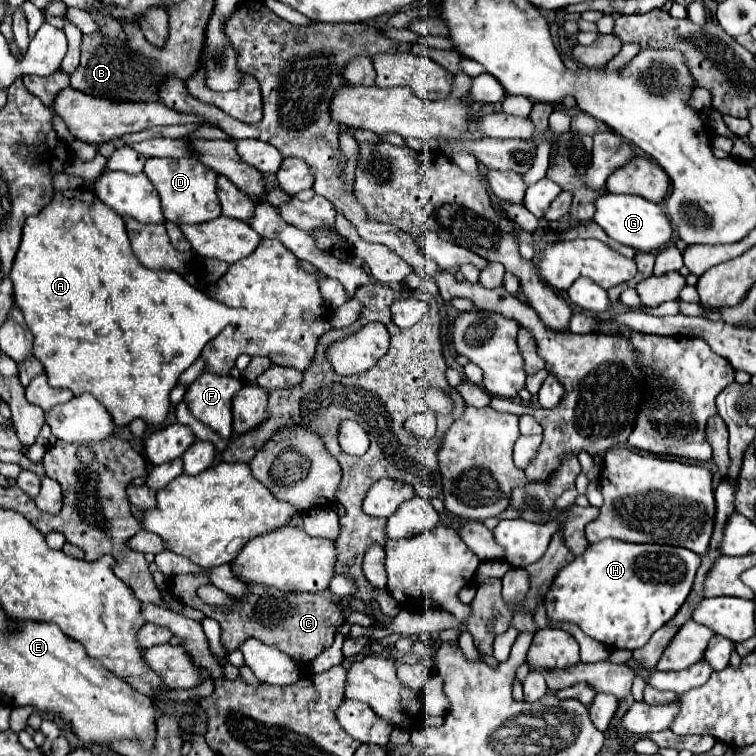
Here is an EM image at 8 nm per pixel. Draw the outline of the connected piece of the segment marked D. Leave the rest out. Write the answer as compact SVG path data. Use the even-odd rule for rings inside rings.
M148 158L142 170L154 184L162 214L174 224L200 224L220 216L220 198L218 198L218 174L210 168L204 168L196 158Z

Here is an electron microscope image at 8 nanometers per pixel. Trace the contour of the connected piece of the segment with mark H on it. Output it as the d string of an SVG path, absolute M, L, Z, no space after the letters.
M610 538L600 540L596 544L590 544L580 556L574 556L574 560L568 562L564 568L560 568L558 574L554 576L554 582L548 594L544 596L548 624L550 622L576 624L584 634L602 642L608 648L638 650L650 640L650 636L658 628L662 628L680 610L692 588L698 564L700 556L680 546L630 544Z

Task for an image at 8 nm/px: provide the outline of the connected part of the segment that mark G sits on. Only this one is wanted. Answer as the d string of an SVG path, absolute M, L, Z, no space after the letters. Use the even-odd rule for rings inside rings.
M604 194L596 198L596 214L592 218L612 240L632 246L640 252L660 250L672 238L672 226L660 204L642 196L630 194Z

